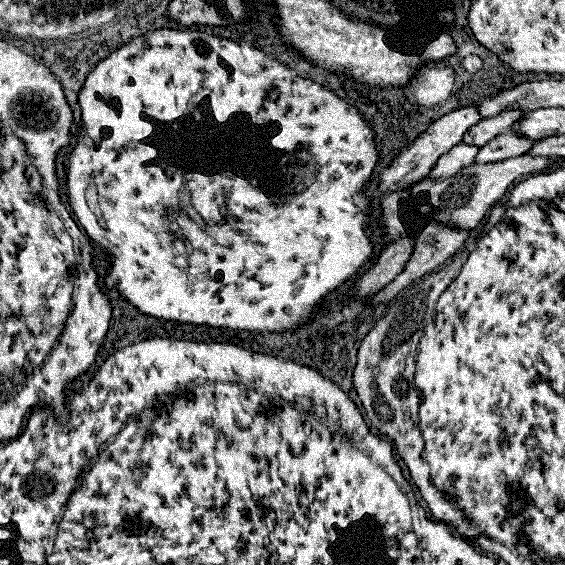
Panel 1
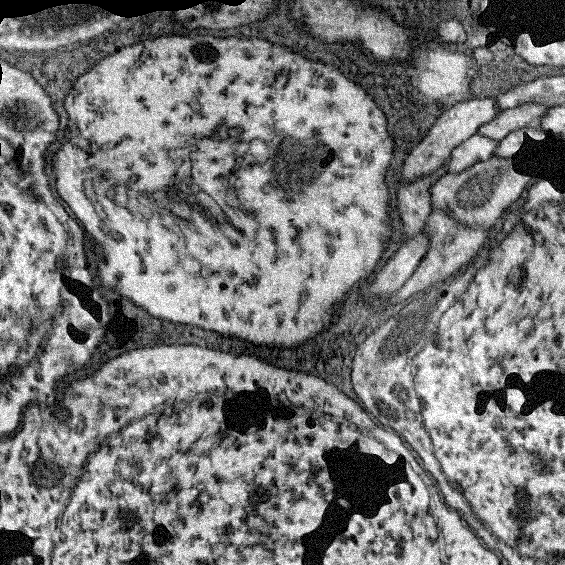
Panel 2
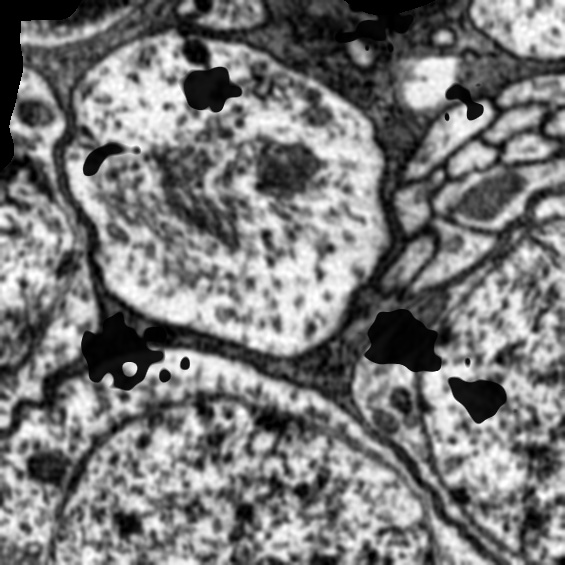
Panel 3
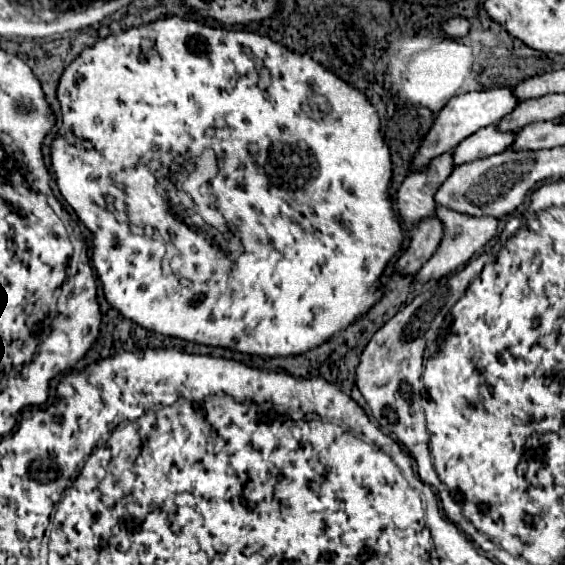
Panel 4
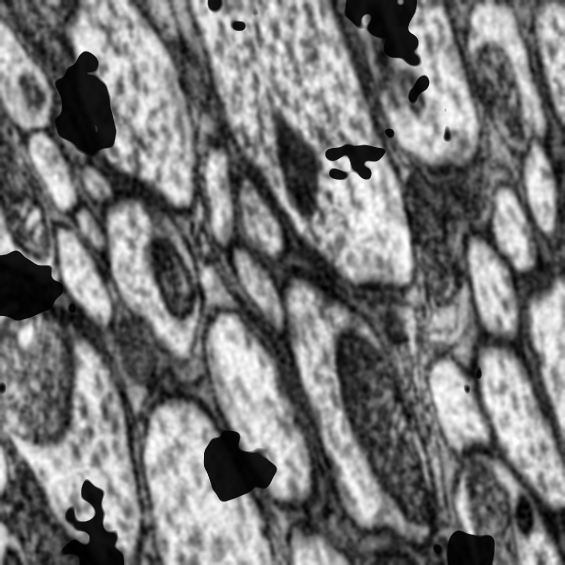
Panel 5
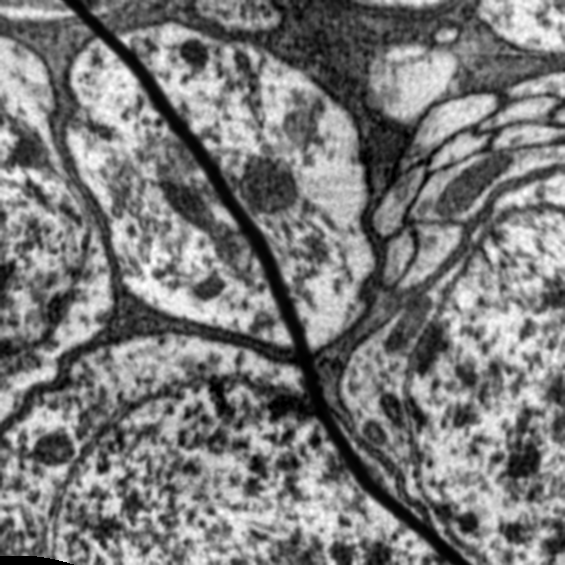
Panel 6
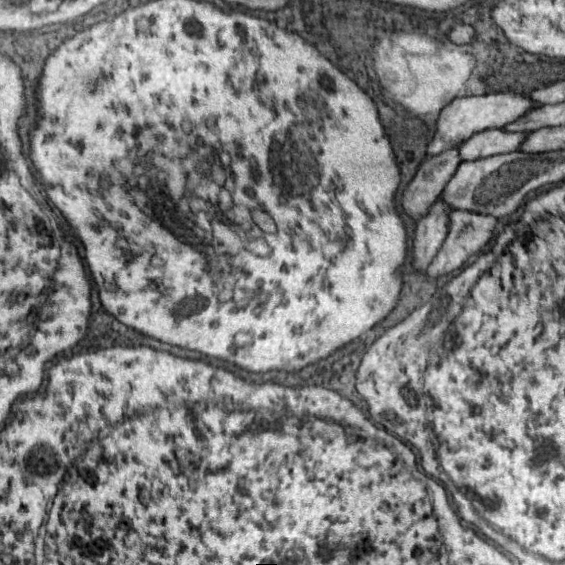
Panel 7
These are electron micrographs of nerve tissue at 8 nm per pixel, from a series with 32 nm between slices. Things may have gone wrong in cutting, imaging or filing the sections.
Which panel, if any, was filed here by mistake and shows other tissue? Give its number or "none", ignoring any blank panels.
5

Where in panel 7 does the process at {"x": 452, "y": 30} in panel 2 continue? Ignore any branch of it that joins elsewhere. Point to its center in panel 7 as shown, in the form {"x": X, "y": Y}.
{"x": 463, "y": 34}

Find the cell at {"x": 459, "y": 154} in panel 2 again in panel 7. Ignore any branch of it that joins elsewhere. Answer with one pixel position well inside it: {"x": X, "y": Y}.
{"x": 482, "y": 145}

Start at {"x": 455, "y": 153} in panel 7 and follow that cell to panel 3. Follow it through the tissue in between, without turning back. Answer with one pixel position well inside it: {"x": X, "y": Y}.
{"x": 412, "y": 204}

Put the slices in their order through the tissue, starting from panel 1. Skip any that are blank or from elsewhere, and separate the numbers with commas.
1, 2, 3, 4, 6, 7

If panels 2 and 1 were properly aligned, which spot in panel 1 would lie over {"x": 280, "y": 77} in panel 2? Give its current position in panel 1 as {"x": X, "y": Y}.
{"x": 274, "y": 88}

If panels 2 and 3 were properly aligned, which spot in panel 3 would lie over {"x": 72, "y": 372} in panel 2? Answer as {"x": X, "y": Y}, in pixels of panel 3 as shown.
{"x": 64, "y": 372}

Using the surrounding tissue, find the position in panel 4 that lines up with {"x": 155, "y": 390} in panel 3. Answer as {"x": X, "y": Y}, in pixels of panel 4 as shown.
{"x": 148, "y": 392}

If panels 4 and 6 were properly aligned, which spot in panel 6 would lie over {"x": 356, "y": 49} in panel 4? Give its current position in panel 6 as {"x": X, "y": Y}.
{"x": 344, "y": 63}

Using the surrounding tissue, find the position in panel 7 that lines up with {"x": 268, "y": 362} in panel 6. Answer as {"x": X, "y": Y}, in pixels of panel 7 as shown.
{"x": 244, "y": 382}

